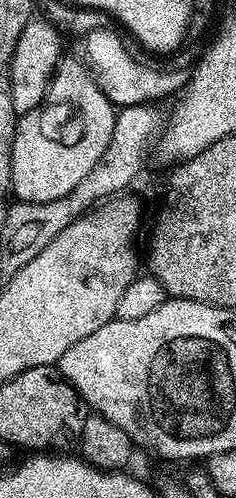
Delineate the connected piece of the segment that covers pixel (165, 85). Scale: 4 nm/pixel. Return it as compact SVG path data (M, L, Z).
M111 27L95 30L84 36L81 41L84 51L87 52L85 64L95 82L99 84L100 91L110 99L112 105L122 107L155 103L151 101L159 101L170 93L178 94L186 86L189 80L186 68L154 69L151 63L134 61L126 50L126 40L123 37L119 38L113 30Z

